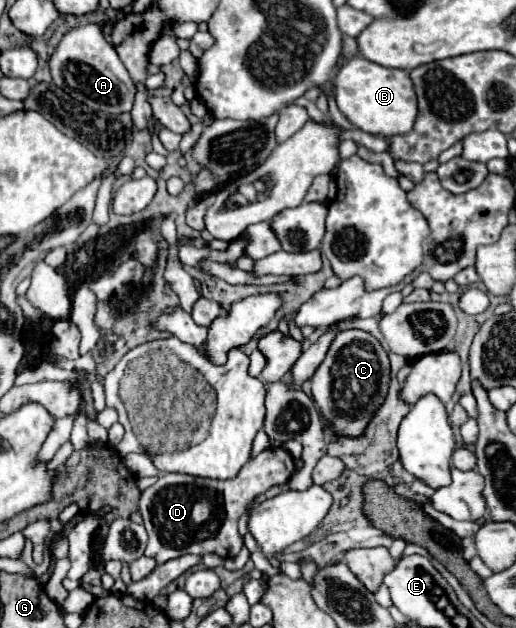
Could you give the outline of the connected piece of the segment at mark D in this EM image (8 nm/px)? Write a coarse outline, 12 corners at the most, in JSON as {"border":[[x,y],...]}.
{"border":[[280,446],[234,480],[162,474],[140,494],[132,580],[184,554],[238,556],[246,506],[294,474]]}

